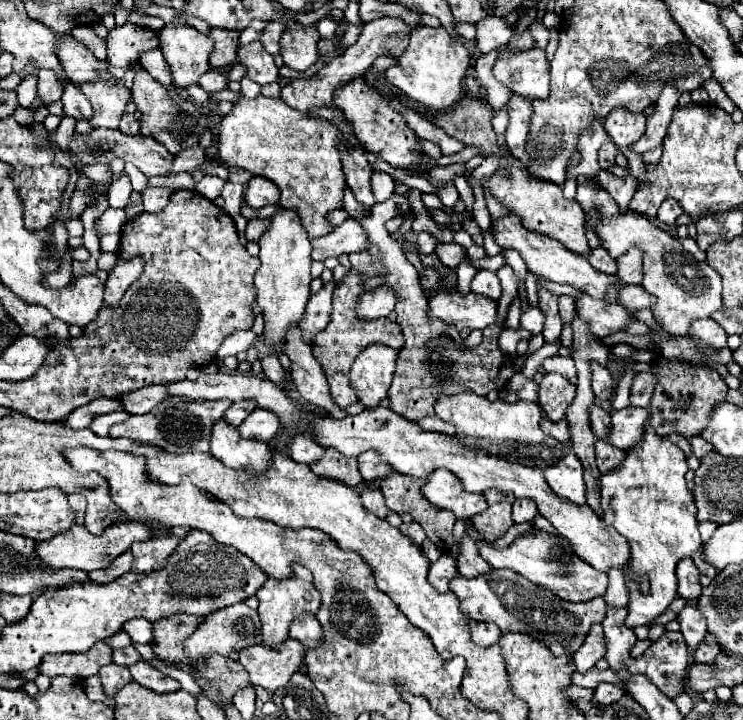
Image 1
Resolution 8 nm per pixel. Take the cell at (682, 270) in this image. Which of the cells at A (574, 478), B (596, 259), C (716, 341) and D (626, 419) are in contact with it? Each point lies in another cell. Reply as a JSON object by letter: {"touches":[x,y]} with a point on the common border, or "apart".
{"A":"apart","B":{"touches":[608,252]},"C":{"touches":[695,320]},"D":"apart"}

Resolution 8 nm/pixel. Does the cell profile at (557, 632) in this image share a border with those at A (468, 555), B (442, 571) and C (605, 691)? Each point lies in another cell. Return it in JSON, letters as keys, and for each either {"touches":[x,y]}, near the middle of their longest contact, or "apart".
{"A":{"touches":[474,576]},"B":{"touches":[450,581]},"C":"apart"}

